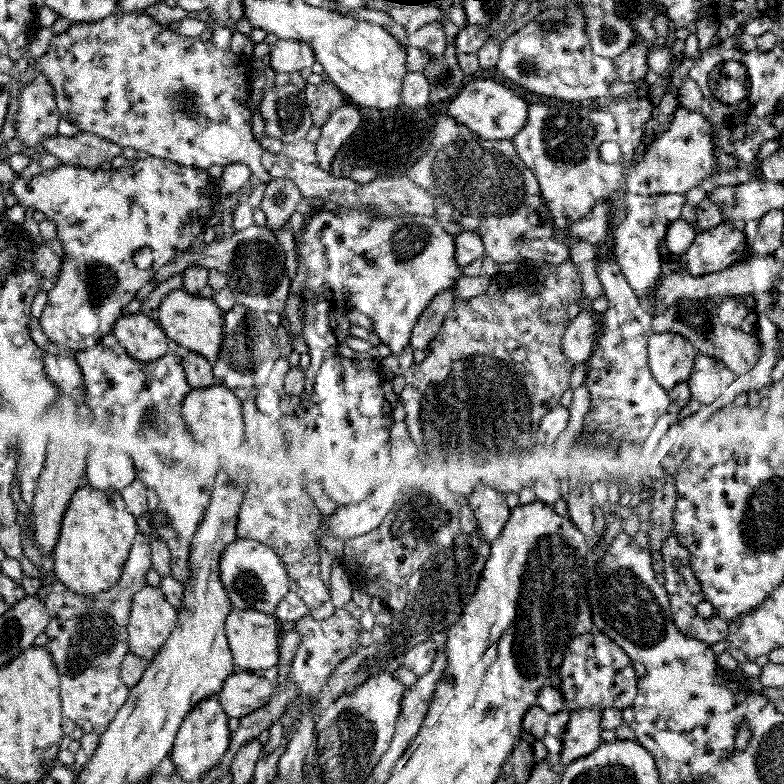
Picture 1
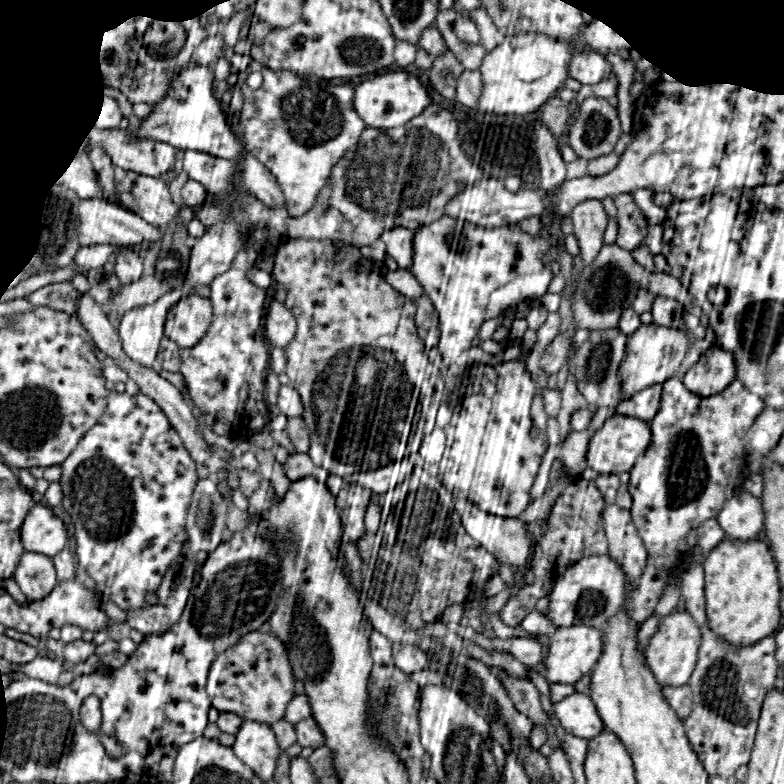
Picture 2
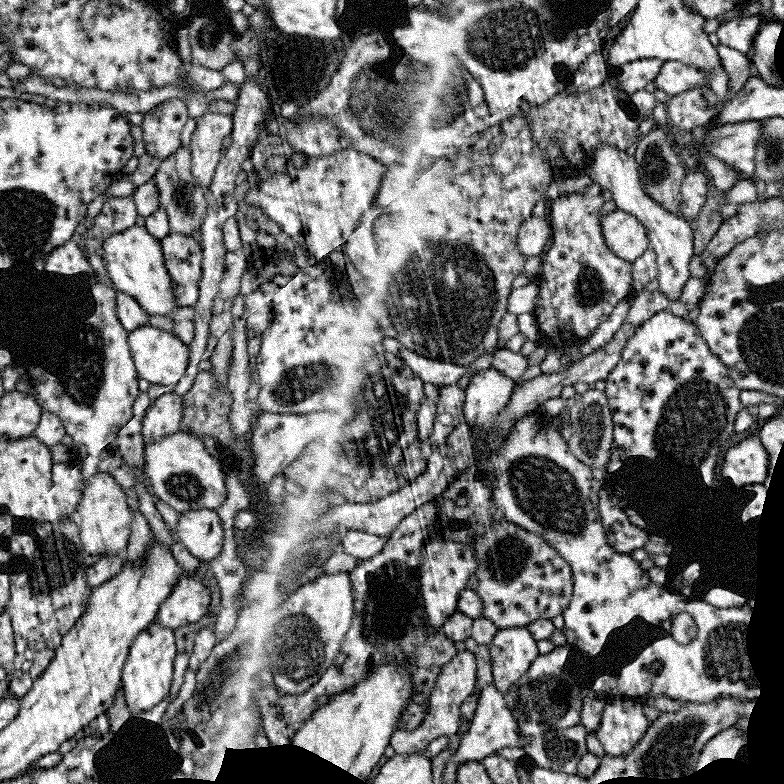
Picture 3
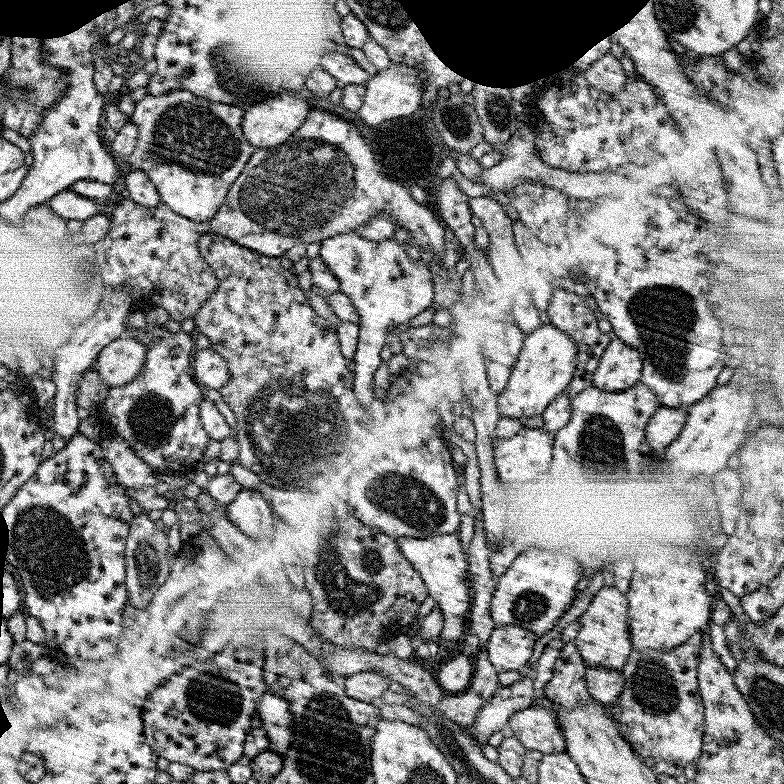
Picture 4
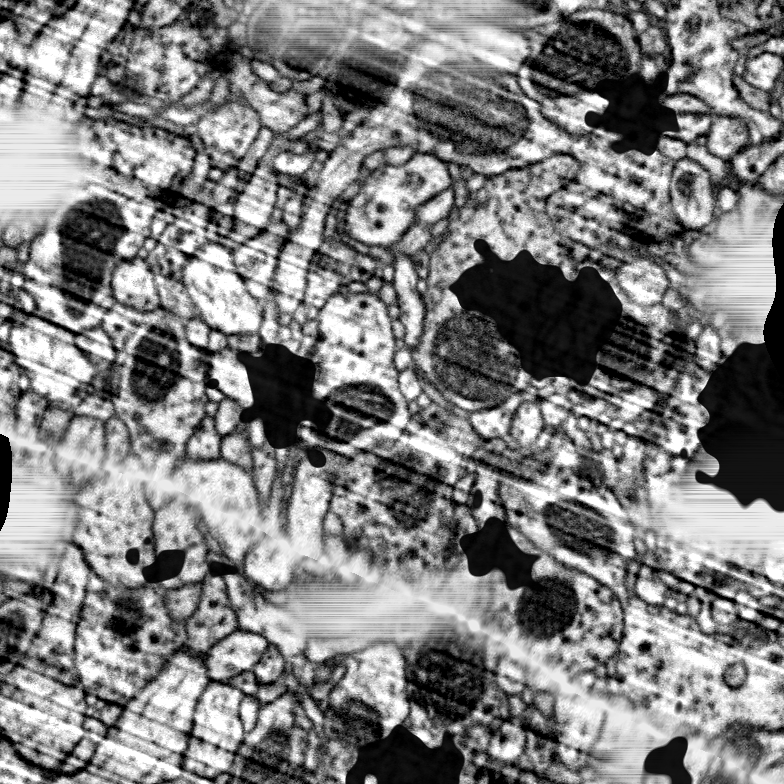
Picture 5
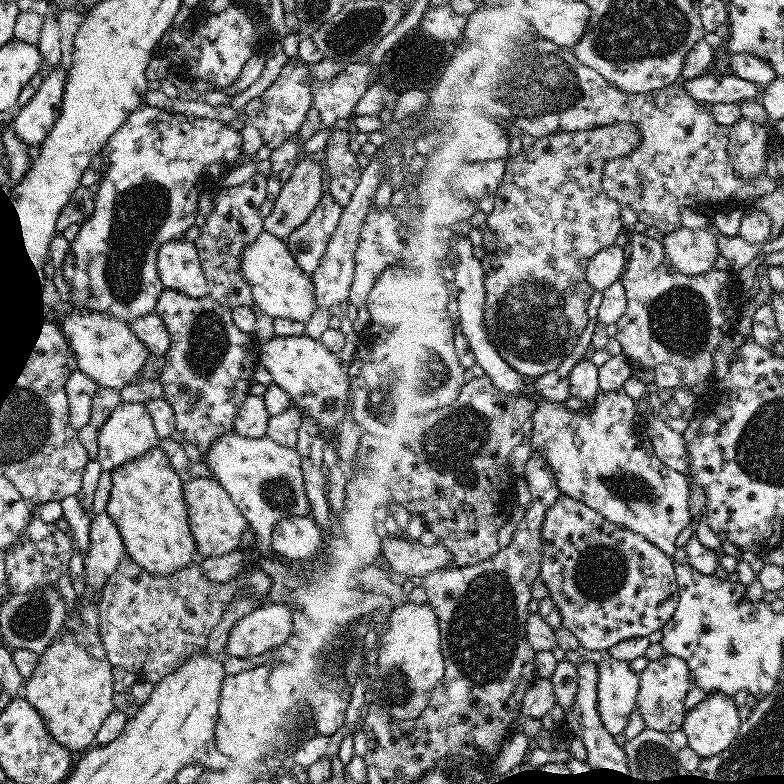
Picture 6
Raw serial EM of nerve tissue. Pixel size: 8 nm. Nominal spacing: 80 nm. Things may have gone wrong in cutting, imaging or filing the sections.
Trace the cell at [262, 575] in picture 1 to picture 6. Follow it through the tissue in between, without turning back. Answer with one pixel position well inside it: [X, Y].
[264, 482]

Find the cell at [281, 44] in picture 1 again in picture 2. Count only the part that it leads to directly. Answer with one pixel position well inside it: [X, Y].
[588, 67]

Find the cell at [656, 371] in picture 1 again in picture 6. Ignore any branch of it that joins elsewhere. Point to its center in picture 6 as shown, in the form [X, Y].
[691, 251]

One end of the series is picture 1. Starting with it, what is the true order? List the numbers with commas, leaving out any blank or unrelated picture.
1, 2, 3, 4, 5, 6

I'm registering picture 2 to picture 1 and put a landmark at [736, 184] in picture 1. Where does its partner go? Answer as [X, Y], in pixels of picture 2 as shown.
[141, 137]

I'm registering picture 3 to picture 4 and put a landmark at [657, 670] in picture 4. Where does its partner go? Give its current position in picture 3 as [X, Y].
[53, 548]

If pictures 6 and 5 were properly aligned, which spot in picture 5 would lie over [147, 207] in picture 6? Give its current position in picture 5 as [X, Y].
[97, 224]

